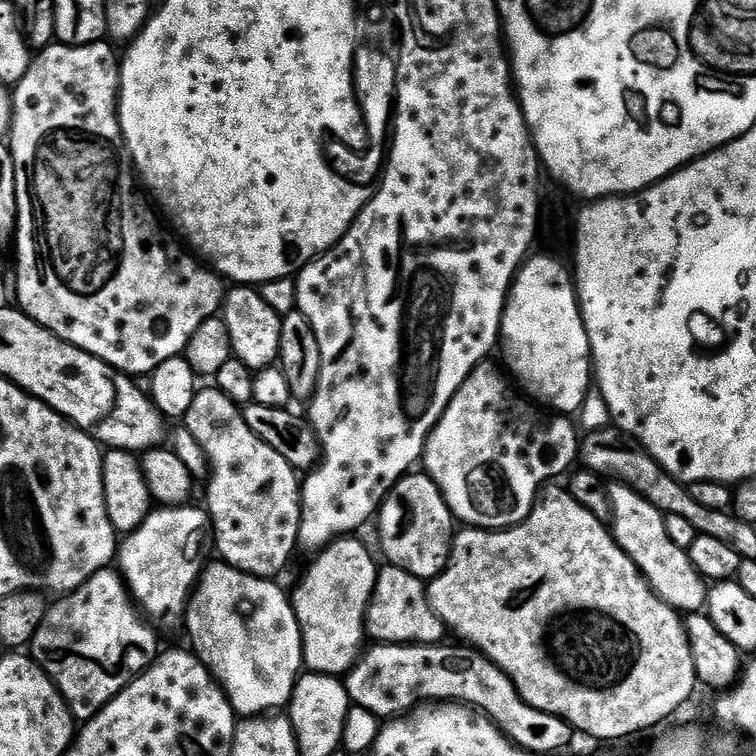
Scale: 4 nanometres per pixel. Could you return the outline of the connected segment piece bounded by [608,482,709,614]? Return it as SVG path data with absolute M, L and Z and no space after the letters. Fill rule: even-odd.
M619 482L613 483L608 488L608 496L613 508L613 522L610 525L610 531L615 536L616 542L620 545L622 551L640 569L640 573L648 581L648 584L652 587L652 591L681 614L691 614L701 611L708 602L709 585L706 583L704 577L701 576L698 569L692 564L692 560L688 556L687 551L678 546L674 546L674 542L666 530L664 513L657 510L650 502L646 502L644 496L639 496L633 488L629 488L626 484Z

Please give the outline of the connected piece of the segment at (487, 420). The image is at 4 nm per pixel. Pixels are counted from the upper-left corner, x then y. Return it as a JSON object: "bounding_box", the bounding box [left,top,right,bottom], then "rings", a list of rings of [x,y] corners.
{"bounding_box":[422,362,582,530],"rings":[[[492,362],[479,364],[466,378],[466,382],[463,386],[457,390],[456,397],[450,402],[450,406],[442,414],[440,421],[436,423],[436,429],[434,429],[434,431],[428,435],[428,439],[424,441],[424,455],[422,457],[423,471],[437,484],[438,490],[443,494],[445,502],[448,503],[449,510],[452,511],[455,519],[459,521],[461,525],[471,526],[473,528],[503,530],[505,528],[512,528],[515,524],[520,524],[523,520],[527,520],[530,513],[532,513],[533,508],[535,508],[538,503],[538,497],[541,495],[542,489],[549,482],[552,482],[547,482],[547,480],[552,480],[555,476],[562,475],[572,463],[577,463],[578,453],[582,443],[581,437],[579,435],[576,437],[576,428],[568,421],[571,419],[569,419],[567,415],[548,414],[552,416],[543,416],[543,414],[539,412],[541,409],[537,407],[535,403],[525,399],[525,397],[510,383],[509,377],[505,375],[503,371],[501,372],[502,373],[492,365]]]}

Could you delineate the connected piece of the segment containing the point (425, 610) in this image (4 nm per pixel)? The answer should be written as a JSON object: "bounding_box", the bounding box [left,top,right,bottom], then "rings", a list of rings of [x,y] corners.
{"bounding_box":[366,566,445,644],"rings":[[[385,566],[376,577],[376,590],[368,605],[366,632],[382,644],[438,644],[445,639],[445,625],[428,602],[425,581],[402,568]]]}

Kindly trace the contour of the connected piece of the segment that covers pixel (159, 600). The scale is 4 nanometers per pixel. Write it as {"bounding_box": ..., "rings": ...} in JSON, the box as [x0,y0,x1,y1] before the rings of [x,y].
{"bounding_box":[119,507,210,624],"rings":[[[157,507],[148,513],[140,527],[119,541],[119,571],[133,601],[143,609],[149,621],[172,624],[179,616],[181,619],[188,611],[196,581],[206,567],[204,531],[209,531],[210,517],[203,507],[192,507]]]}

